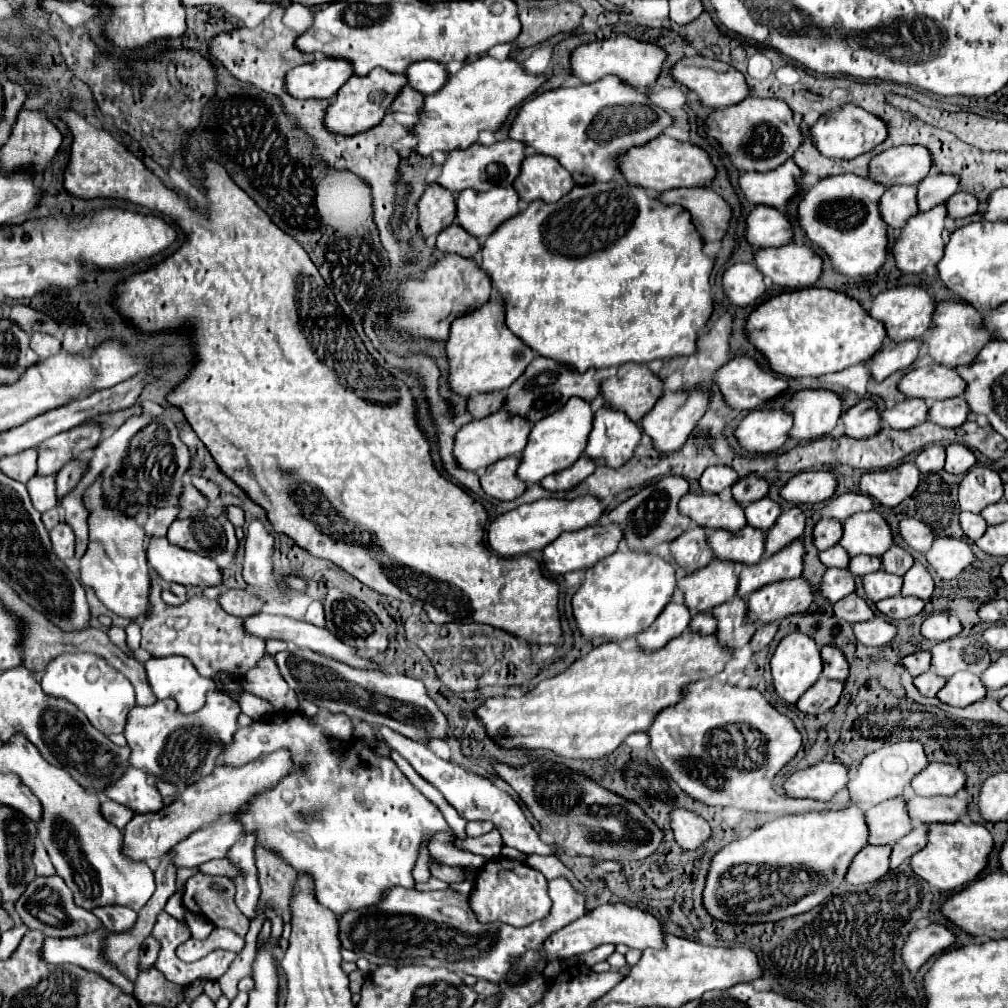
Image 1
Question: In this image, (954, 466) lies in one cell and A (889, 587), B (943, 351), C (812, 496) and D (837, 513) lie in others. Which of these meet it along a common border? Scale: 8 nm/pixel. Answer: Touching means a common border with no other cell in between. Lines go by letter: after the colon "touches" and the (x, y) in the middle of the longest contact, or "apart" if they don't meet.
A: apart
B: apart
C: apart
D: apart

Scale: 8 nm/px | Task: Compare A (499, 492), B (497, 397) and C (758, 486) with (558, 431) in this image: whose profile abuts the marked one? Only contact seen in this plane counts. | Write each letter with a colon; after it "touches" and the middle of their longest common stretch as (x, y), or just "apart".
A: touches (517, 474)
B: apart
C: apart

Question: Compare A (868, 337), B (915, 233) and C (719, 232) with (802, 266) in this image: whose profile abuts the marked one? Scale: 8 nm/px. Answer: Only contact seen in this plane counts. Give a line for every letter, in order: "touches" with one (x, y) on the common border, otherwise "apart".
A: touches (801, 288)
B: apart
C: apart

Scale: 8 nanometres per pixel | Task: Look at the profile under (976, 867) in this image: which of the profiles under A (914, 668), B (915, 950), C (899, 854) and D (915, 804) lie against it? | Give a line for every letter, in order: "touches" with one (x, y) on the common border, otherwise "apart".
A: apart
B: apart
C: touches (924, 845)
D: touches (943, 822)

